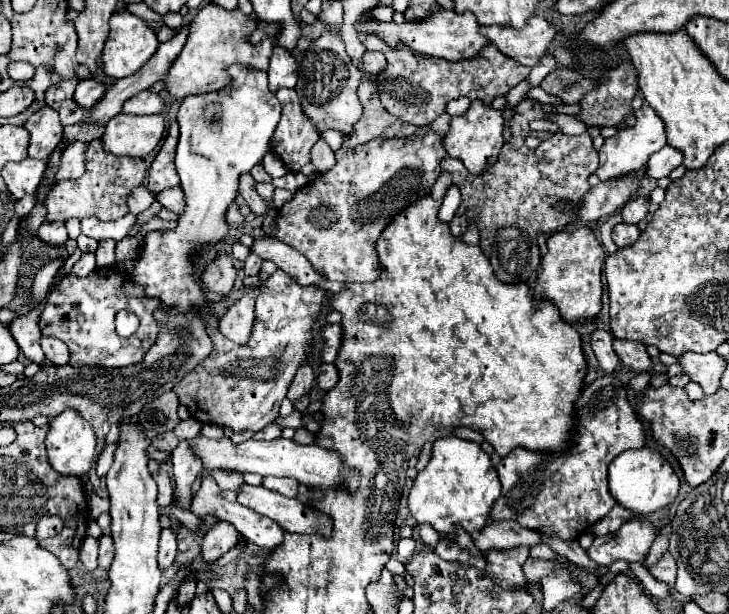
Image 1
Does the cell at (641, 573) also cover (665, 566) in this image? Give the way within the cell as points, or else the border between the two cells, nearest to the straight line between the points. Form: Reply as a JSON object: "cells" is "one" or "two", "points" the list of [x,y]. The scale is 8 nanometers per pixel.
{"cells":"two","points":[[648,569],[649,572],[655,578],[658,578],[660,581],[666,582],[669,585],[669,588]]}

